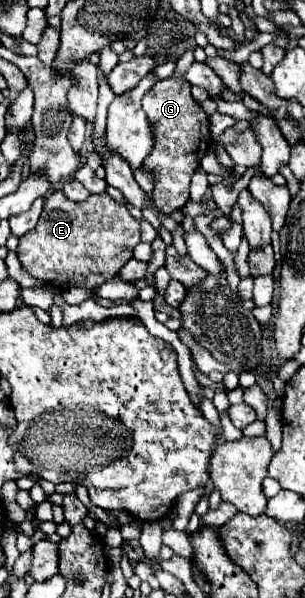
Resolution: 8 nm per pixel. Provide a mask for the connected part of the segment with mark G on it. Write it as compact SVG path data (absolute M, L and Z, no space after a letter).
M168 78L160 80L152 86L148 92L148 98L142 102L144 110L148 112L148 120L156 130L154 148L150 156L144 160L144 166L148 172L154 174L154 192L152 198L156 206L170 214L174 210L180 210L190 200L190 176L200 166L204 154L210 148L210 122L208 114L202 110L202 106L192 98L190 84L184 78Z

